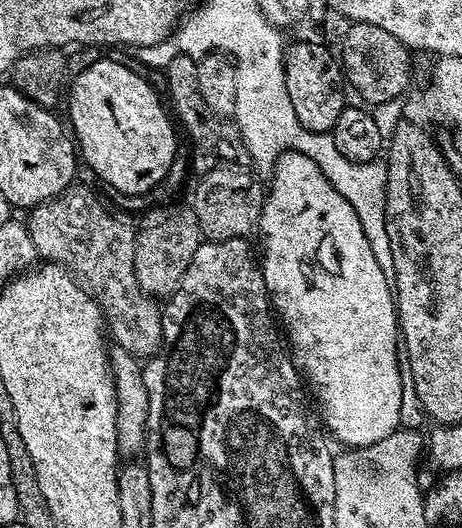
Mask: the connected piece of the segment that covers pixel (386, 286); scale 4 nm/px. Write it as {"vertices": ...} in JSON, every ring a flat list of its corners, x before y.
{"vertices":[[296,150,286,151,280,154,270,174,271,187,266,187,257,227,257,234,263,237,261,265,265,288,272,296,275,310,289,324,297,364,307,373,310,389,323,405,321,418,330,437,344,442,347,448,369,448,400,429,401,363,397,360,400,332,392,283,373,257,373,248,365,240,357,212,329,184,309,156]]}

